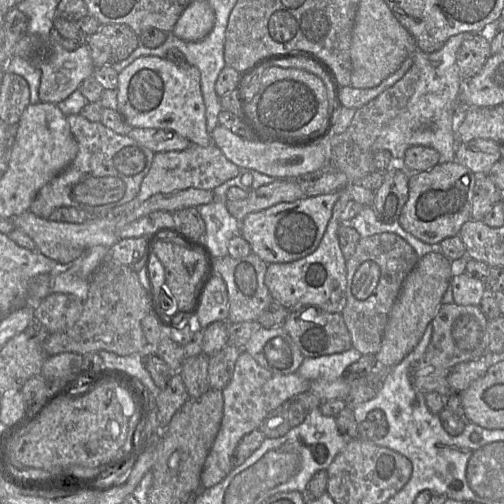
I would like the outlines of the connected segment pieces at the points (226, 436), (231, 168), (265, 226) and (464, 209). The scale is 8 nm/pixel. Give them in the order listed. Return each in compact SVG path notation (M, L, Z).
M241 350L229 383L222 389L224 400L220 429L207 455L201 473L202 488L221 482L233 468L233 454L241 439L258 429L263 419L289 398L309 390L309 380L297 372L276 374L262 367L247 351Z
M214 143L206 147L192 145L181 151L155 153L150 170L142 181L138 195L131 200L134 204L131 210L158 193L170 193L188 188L213 191L224 182L236 177L239 172L240 167L231 162Z
M338 192L306 196L250 213L240 222L240 233L250 244L252 253L268 264L298 260L313 253L319 246L338 197Z
M456 161L439 162L430 170L411 173L408 180L408 200L398 218L400 226L431 245L457 236L463 224L471 219L475 179L475 173Z

